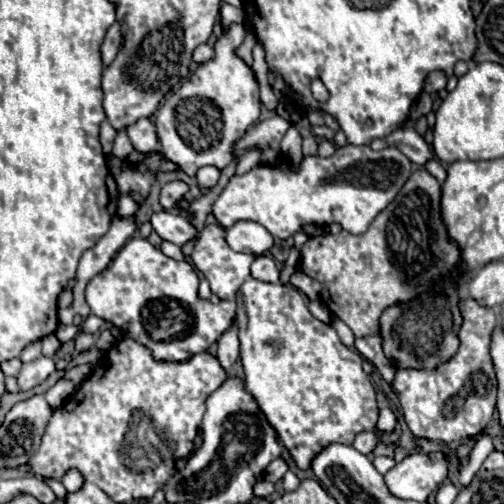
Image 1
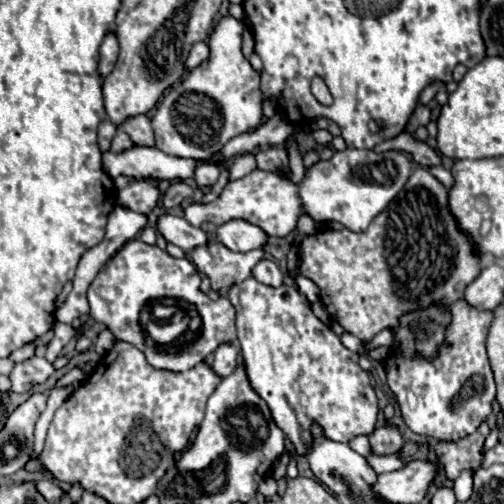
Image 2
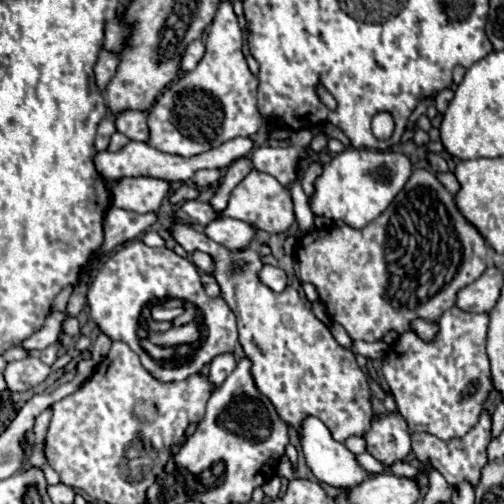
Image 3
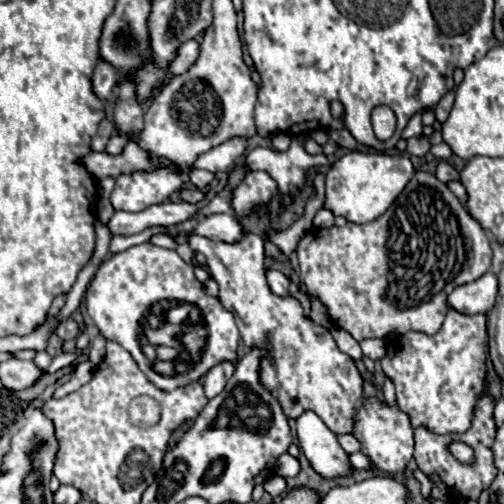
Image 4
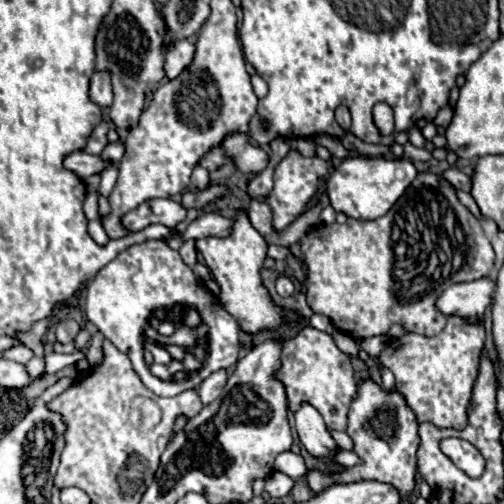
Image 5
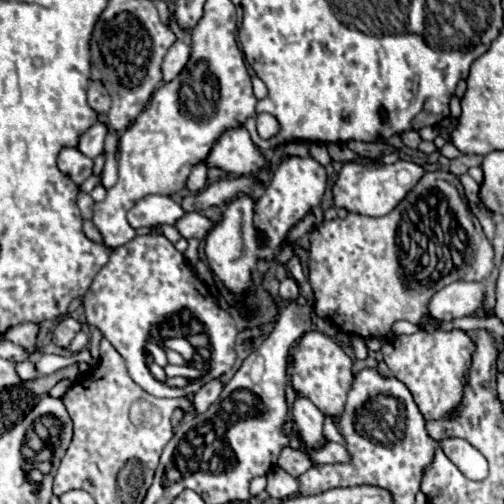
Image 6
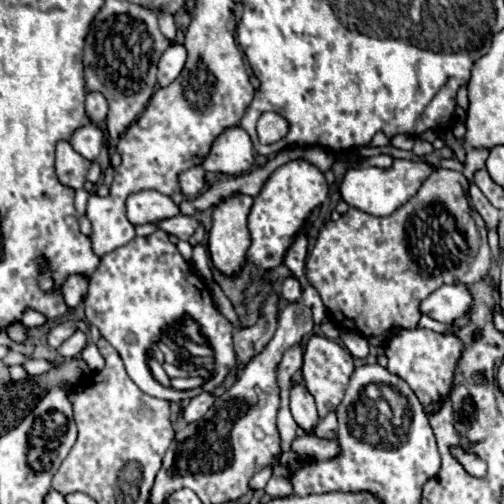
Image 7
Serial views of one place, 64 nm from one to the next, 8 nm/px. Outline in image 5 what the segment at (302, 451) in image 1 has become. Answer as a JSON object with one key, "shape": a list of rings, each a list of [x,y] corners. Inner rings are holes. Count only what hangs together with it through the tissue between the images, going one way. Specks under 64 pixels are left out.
{"shape":[[[244,208],[236,210],[230,236],[224,236],[224,238],[210,236],[210,238],[200,239],[196,242],[196,248],[204,256],[206,266],[210,268],[212,276],[218,282],[220,303],[232,316],[236,316],[242,330],[246,330],[248,334],[254,334],[262,328],[276,330],[284,322],[282,310],[272,304],[266,288],[262,286],[262,278],[260,278],[260,268],[266,258],[266,240],[250,224],[248,212]],[[302,328],[300,334],[284,338],[282,342],[282,370],[278,378],[286,386],[290,410],[294,412],[302,402],[310,402],[322,414],[324,422],[332,422],[332,430],[346,430],[348,406],[358,390],[350,356],[336,346],[330,334],[316,328]]]}

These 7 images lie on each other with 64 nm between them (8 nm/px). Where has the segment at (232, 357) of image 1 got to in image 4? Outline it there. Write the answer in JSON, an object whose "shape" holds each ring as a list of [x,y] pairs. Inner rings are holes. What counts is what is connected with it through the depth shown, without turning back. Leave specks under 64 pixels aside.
{"shape":[[[222,362],[222,364],[214,366],[214,368],[206,374],[206,378],[202,380],[202,386],[204,386],[204,394],[206,394],[208,400],[214,398],[214,396],[218,396],[218,394],[224,390],[224,384],[226,384],[228,378],[232,376],[232,372],[234,372],[234,364]]]}

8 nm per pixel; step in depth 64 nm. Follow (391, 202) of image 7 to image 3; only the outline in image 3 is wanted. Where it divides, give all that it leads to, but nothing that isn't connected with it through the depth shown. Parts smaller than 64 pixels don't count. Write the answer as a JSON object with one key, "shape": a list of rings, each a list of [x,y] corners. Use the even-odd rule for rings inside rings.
{"shape":[[[348,148],[324,164],[324,174],[316,180],[316,194],[310,202],[310,208],[314,214],[344,220],[352,228],[364,228],[390,206],[390,202],[408,182],[410,174],[412,164],[400,152]]]}

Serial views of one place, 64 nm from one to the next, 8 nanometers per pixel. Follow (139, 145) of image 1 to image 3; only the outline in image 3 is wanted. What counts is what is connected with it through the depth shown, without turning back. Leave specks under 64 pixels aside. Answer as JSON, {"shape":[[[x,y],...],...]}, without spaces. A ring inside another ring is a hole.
{"shape":[[[124,110],[116,116],[116,130],[136,142],[148,140],[148,126],[146,114],[140,110]]]}

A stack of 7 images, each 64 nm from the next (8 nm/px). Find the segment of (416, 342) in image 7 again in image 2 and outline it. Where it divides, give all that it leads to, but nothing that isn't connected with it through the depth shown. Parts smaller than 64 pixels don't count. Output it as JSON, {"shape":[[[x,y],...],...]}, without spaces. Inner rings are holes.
{"shape":[[[458,300],[450,306],[450,324],[434,360],[428,360],[420,352],[414,352],[410,358],[404,358],[398,350],[390,354],[386,360],[390,390],[400,398],[402,418],[414,434],[434,440],[460,440],[486,420],[496,396],[486,356],[486,336],[492,318],[492,312],[476,310],[468,302]]]}

